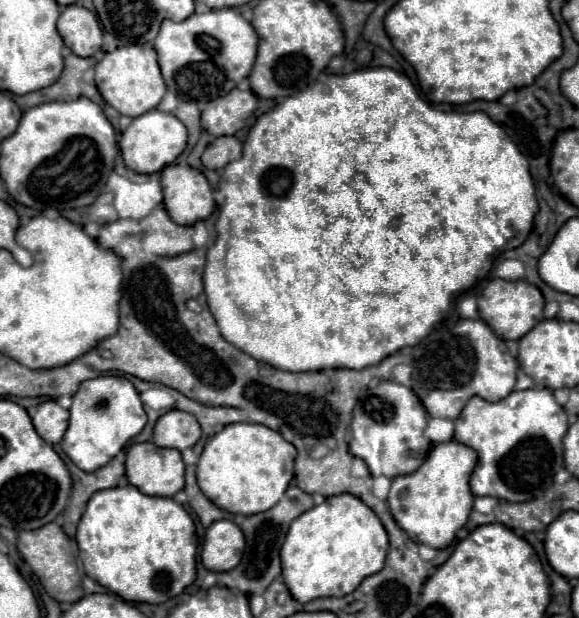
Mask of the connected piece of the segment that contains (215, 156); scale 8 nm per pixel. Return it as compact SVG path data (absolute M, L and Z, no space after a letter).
M219 136L205 148L201 162L209 170L221 170L225 168L225 164L237 160L239 156L241 156L241 142L235 136Z

